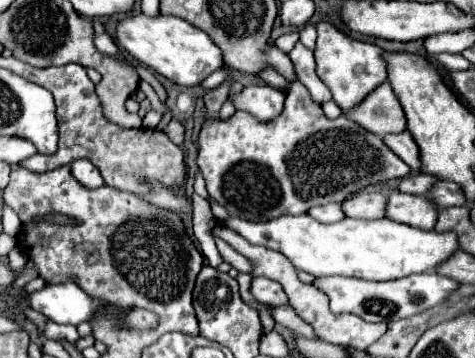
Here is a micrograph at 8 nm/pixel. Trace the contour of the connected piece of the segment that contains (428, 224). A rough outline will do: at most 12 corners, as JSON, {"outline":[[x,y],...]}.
{"outline":[[393,191],[385,217],[433,231],[437,209],[423,195]]}

